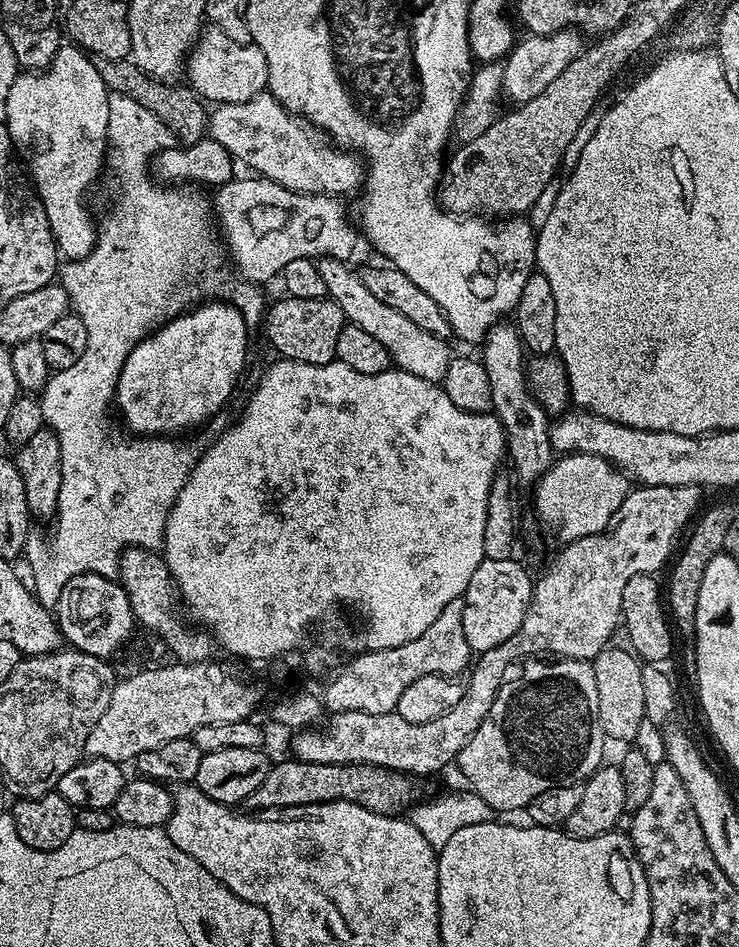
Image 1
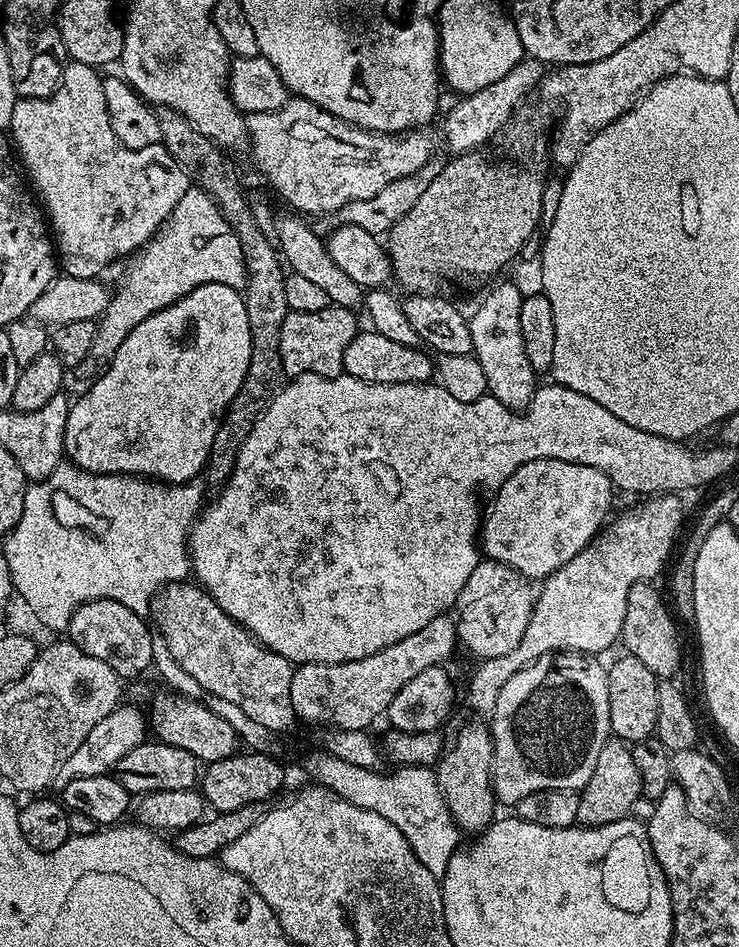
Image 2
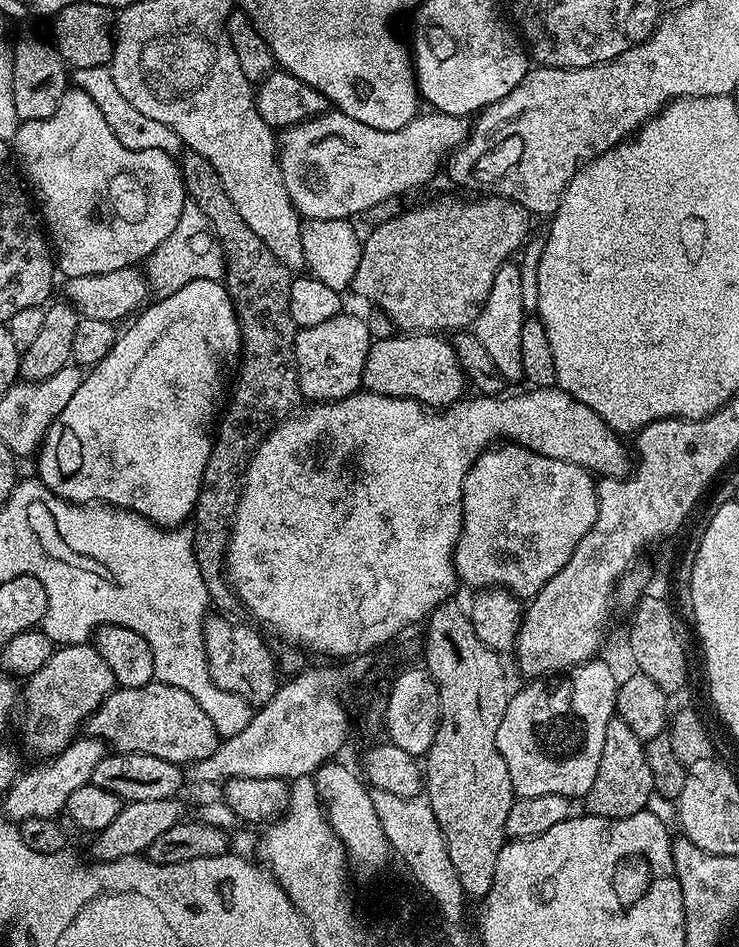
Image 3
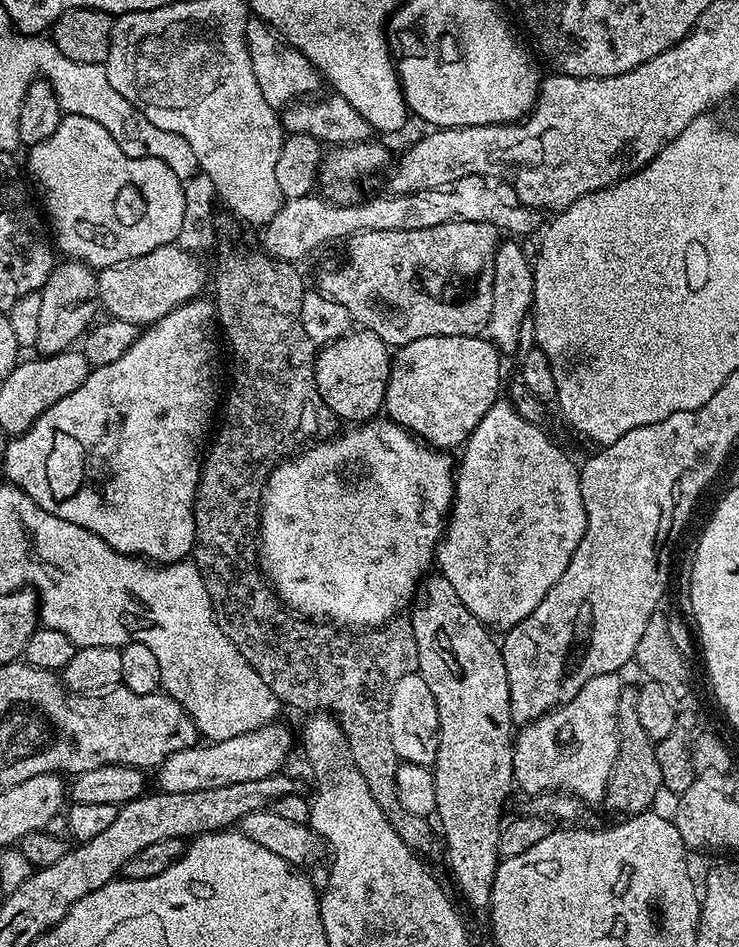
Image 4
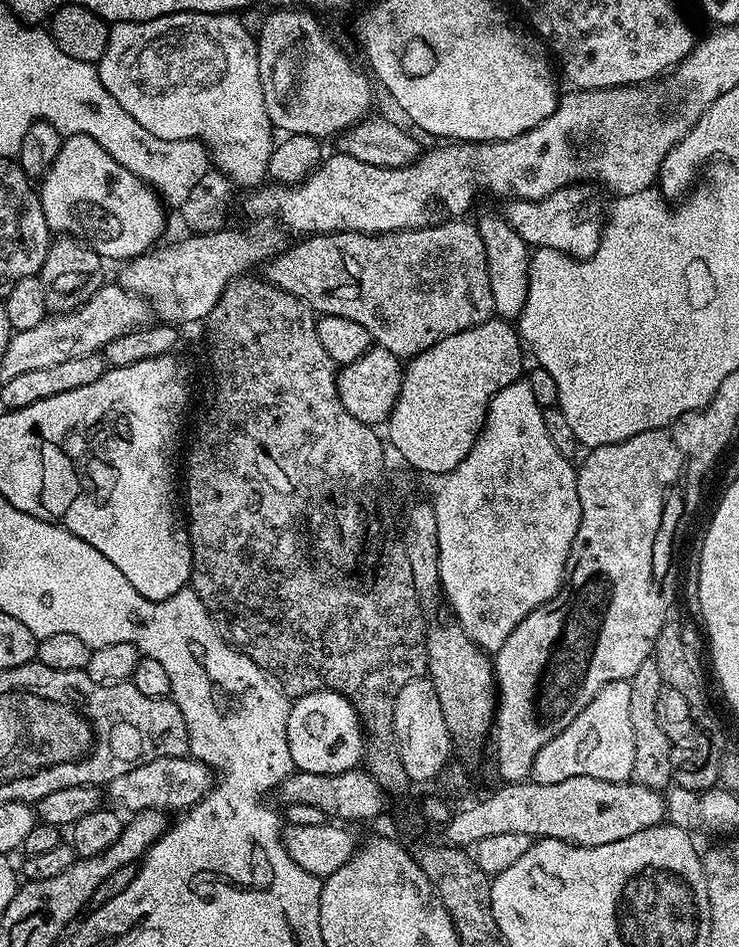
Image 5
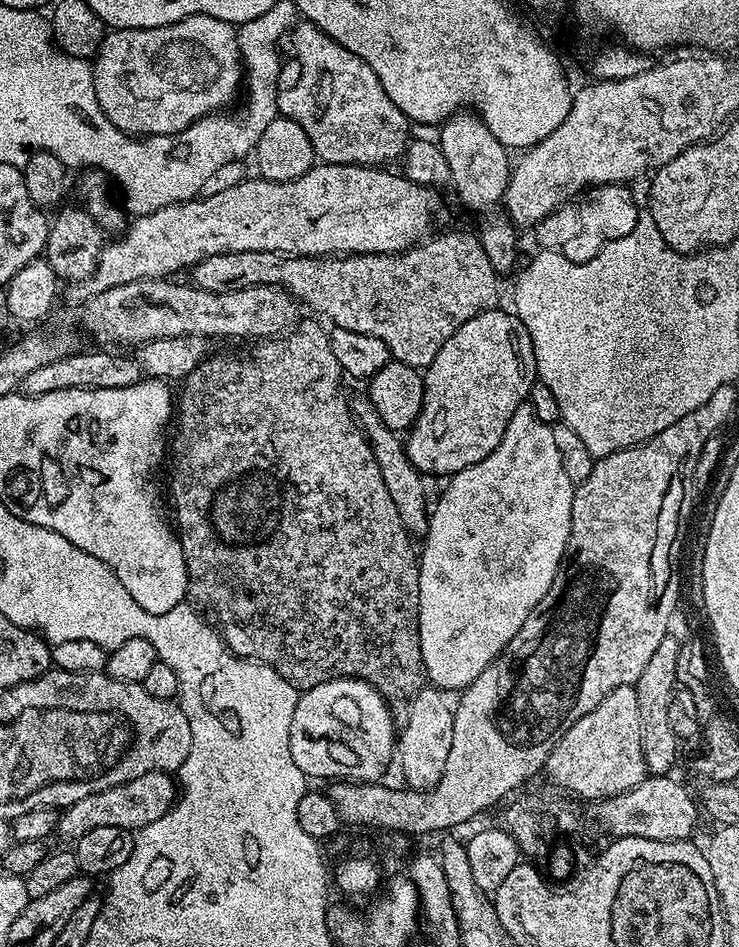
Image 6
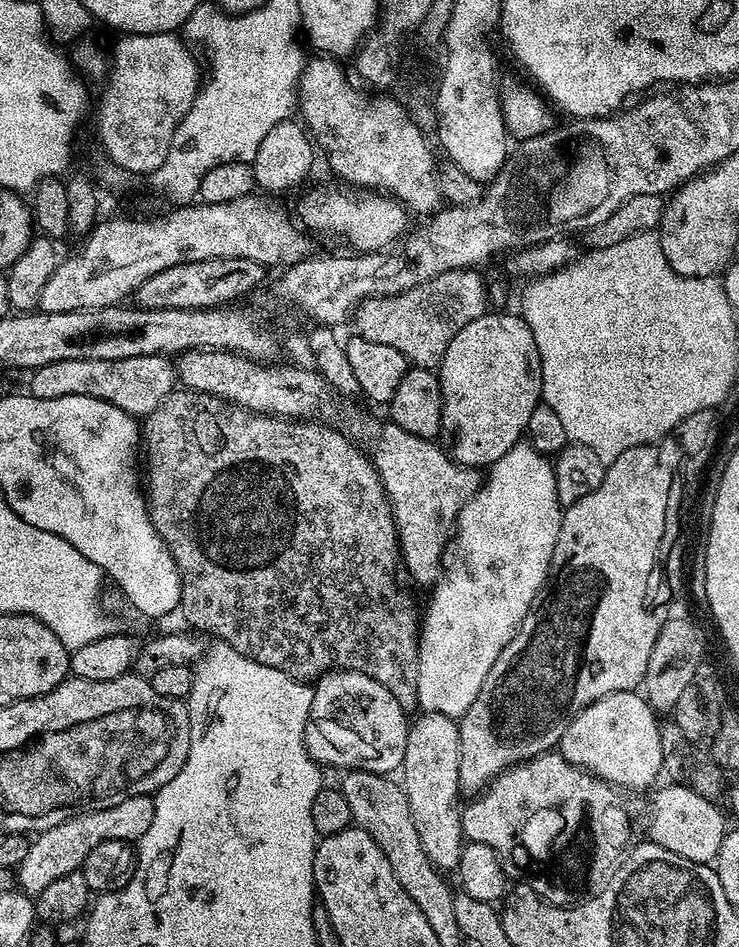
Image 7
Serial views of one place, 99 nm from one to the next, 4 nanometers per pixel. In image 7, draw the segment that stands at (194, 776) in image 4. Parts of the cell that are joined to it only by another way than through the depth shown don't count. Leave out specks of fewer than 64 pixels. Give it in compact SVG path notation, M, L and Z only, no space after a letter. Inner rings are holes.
M151 795L131 796L118 802L118 806L79 812L66 822L39 833L29 843L26 858L18 866L19 891L35 898L42 890L46 890L46 886L50 886L50 882L54 882L54 878L83 869L86 854L90 854L90 850L103 840L139 841L140 836L150 830L150 822L154 822L155 805Z

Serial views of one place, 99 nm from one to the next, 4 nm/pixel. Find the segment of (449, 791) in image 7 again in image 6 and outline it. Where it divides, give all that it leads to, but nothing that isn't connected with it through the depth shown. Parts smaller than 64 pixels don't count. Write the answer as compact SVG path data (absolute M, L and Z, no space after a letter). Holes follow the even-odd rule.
M425 686L409 703L402 727L398 732L395 759L404 775L403 783L412 790L431 790L446 770L446 758L450 755L450 742L454 742L454 708L443 691L435 686Z

